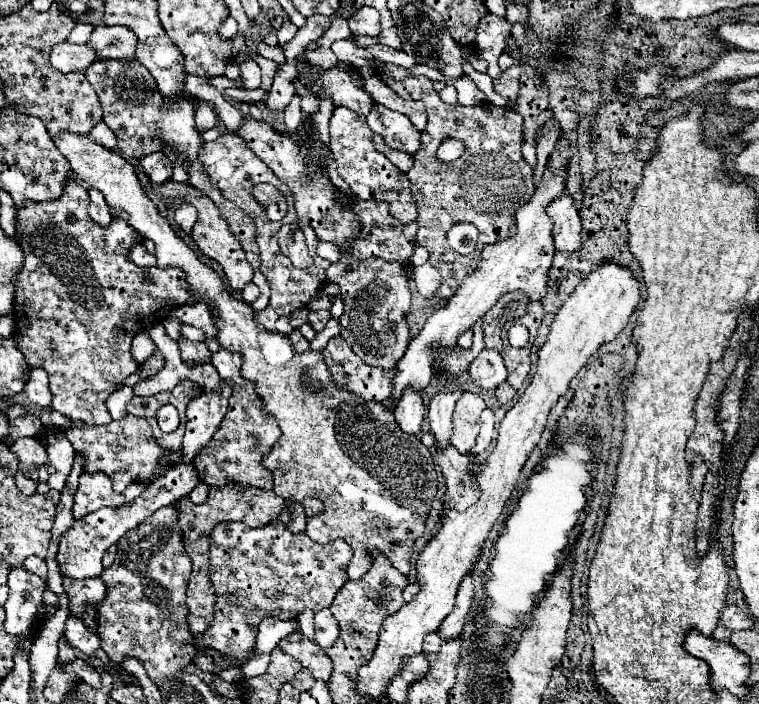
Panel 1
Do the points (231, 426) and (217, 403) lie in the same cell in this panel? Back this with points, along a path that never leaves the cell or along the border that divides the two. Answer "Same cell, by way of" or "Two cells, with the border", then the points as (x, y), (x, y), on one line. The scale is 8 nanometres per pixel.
Two cells, with the border (201, 452), (212, 440), (212, 435), (219, 429), (220, 423), (224, 420), (224, 415), (228, 410), (233, 383), (232, 380), (221, 378)

